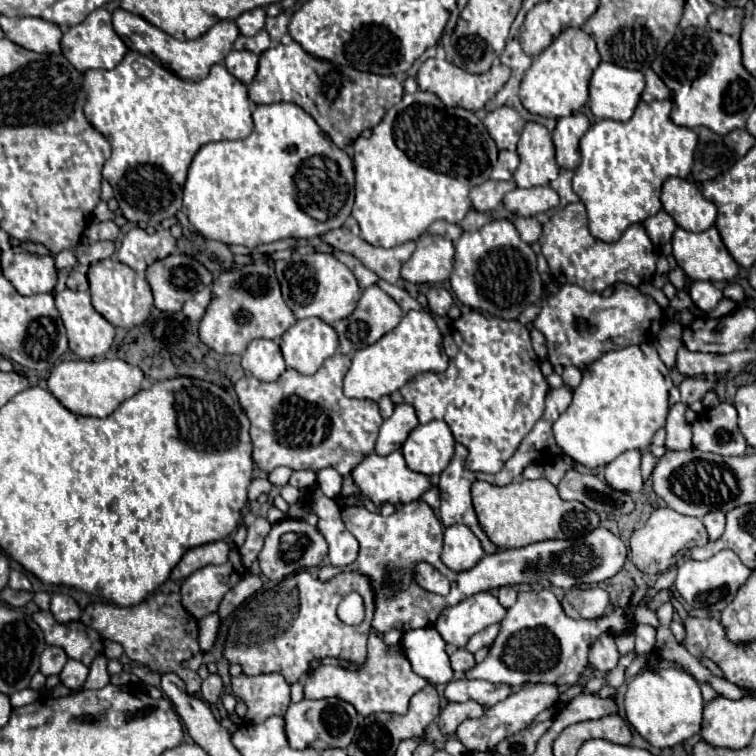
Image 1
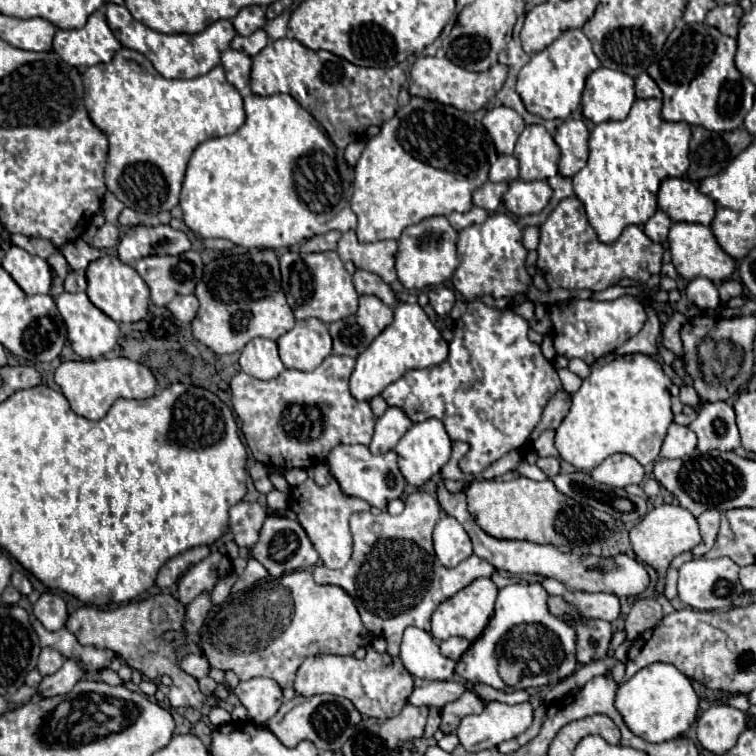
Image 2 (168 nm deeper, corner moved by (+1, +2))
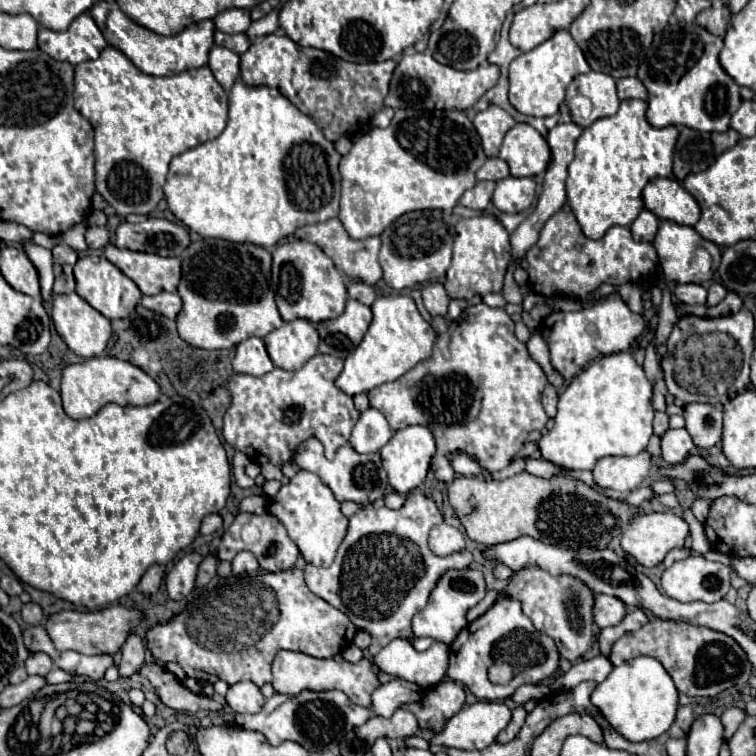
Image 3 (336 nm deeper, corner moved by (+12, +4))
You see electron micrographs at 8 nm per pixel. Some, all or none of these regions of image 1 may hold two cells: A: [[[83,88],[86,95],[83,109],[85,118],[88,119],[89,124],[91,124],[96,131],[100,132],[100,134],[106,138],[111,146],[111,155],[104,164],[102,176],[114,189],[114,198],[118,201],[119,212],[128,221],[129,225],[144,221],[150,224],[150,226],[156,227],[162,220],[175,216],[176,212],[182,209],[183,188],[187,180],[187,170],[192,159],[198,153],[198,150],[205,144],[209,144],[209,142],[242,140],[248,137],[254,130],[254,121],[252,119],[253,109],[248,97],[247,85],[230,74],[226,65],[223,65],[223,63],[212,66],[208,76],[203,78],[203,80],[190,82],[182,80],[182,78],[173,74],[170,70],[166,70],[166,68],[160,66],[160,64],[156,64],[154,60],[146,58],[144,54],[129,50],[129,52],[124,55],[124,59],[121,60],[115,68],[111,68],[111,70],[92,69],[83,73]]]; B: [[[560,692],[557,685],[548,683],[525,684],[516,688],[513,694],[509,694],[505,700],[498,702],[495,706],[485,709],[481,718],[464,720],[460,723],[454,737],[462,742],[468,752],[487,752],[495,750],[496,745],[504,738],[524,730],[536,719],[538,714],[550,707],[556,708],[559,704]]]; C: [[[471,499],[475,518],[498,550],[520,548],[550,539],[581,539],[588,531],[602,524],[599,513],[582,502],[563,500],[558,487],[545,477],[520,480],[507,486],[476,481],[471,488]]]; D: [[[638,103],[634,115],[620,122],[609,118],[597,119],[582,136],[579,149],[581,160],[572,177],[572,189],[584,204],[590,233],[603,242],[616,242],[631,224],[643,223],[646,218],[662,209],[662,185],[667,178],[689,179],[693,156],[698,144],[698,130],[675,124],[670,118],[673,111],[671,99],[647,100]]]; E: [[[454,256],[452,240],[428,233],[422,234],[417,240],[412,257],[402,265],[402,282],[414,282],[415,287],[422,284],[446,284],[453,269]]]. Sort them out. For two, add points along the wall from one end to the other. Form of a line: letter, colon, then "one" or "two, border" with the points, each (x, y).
A: one
B: one
C: one
D: one
E: one

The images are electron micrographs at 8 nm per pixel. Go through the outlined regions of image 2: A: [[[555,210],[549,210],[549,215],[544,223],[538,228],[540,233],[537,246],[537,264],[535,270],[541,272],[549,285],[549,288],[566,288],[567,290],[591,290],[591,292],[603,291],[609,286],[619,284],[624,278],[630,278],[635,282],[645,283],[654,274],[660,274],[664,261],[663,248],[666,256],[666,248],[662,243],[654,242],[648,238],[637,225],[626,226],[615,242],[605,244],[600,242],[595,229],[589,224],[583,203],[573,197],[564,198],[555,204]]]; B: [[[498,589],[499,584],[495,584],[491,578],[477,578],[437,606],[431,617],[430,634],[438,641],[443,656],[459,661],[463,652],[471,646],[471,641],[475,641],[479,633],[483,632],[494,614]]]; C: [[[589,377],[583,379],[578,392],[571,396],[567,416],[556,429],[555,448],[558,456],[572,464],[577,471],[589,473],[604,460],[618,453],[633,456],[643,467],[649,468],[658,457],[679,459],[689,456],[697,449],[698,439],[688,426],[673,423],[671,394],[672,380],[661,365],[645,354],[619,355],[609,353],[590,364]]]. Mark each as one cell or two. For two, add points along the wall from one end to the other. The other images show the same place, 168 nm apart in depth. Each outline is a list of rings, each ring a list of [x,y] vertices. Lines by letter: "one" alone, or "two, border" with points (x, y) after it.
A: one
B: two, border (438, 641), (452, 636), (465, 637), (470, 641)
C: two, border (672, 423), (668, 426), (662, 439), (659, 451), (660, 456)

